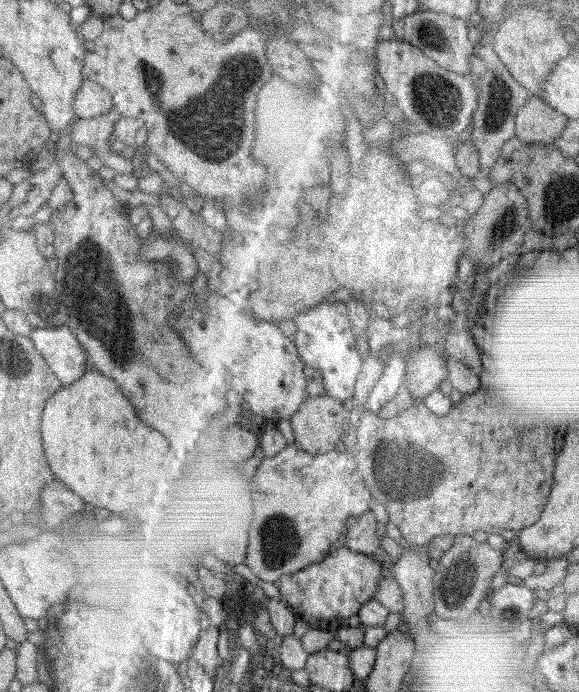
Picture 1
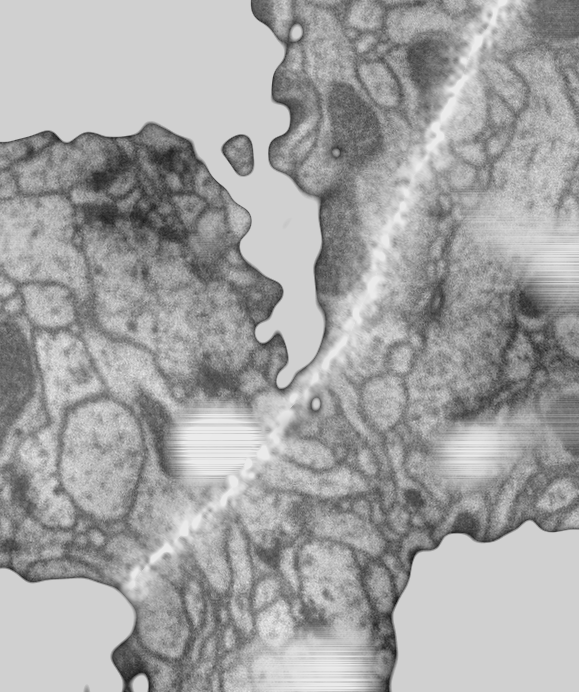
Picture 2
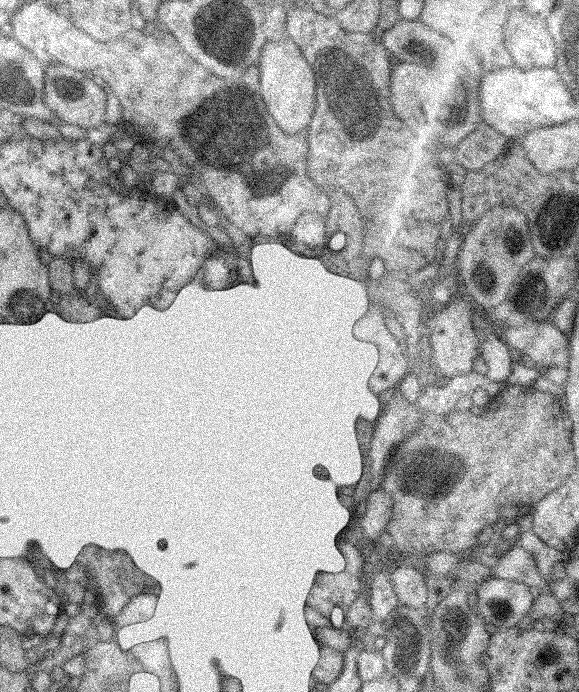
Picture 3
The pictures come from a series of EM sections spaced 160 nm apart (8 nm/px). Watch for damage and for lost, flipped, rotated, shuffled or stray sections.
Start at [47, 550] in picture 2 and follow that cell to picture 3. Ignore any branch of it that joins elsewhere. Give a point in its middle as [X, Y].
[16, 595]

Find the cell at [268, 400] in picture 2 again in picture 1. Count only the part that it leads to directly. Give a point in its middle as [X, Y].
[267, 371]

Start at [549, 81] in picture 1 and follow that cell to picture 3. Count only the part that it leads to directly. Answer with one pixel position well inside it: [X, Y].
[513, 102]

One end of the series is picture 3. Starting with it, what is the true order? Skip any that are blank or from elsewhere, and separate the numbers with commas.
3, 1, 2

